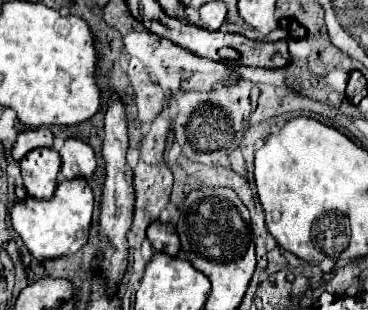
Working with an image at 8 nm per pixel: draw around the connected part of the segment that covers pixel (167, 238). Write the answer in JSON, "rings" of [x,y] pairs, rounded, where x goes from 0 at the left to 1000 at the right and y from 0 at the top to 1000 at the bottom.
{"rings":[[[448,716],[405,723],[399,768],[405,768],[405,781],[416,787],[421,806],[448,813],[459,826],[481,826],[486,819],[492,787],[486,787],[486,761],[481,761],[470,723],[448,723]]]}

